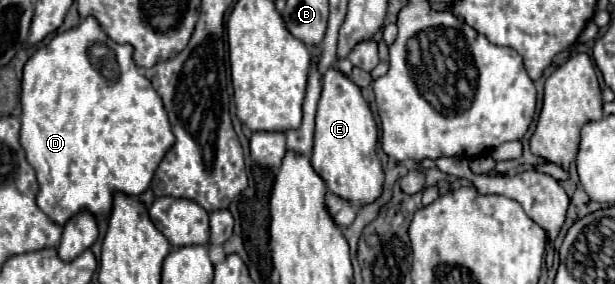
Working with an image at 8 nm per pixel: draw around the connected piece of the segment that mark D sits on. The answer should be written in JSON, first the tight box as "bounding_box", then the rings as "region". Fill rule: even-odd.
{"bounding_box":[19,18,175,226],"region":[[[85,18],[77,28],[57,34],[27,60],[21,108],[19,142],[37,172],[37,206],[59,226],[81,210],[87,210],[95,218],[109,216],[115,192],[127,196],[143,194],[151,184],[155,168],[175,144],[163,102],[151,82],[135,66],[133,48],[113,42],[95,18]]]}

